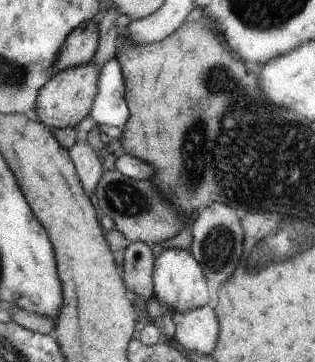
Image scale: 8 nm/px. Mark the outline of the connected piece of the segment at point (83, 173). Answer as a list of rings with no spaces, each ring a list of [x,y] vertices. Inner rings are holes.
[[[77,138],[76,143],[68,148],[68,155],[75,167],[81,186],[86,194],[91,194],[96,188],[101,174],[101,162],[90,144],[83,138]]]

